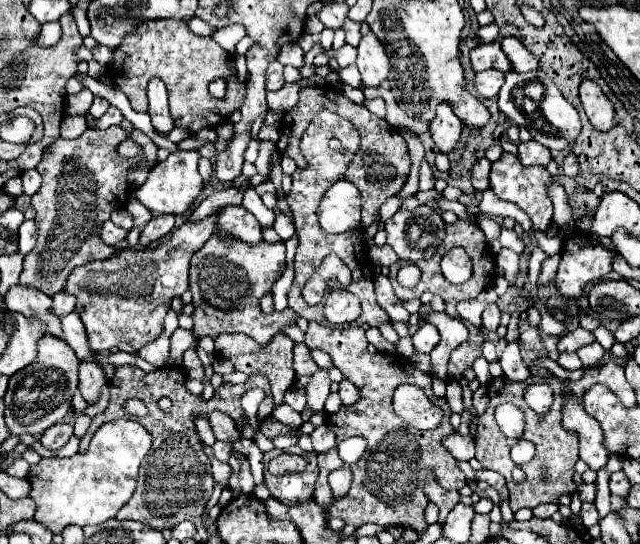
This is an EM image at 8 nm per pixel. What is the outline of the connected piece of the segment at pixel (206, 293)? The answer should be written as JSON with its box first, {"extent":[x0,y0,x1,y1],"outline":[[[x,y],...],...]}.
{"extent":[190,236,296,346],"outline":[[[212,236],[190,262],[190,292],[192,292],[192,332],[198,340],[210,336],[212,340],[220,334],[240,332],[250,336],[260,346],[270,344],[274,334],[284,330],[286,326],[296,326],[296,312],[286,308],[282,312],[264,314],[260,308],[260,300],[268,294],[274,282],[280,278],[280,272],[286,266],[284,244],[268,244],[262,242],[258,246],[248,246],[238,240],[220,240]]]}

